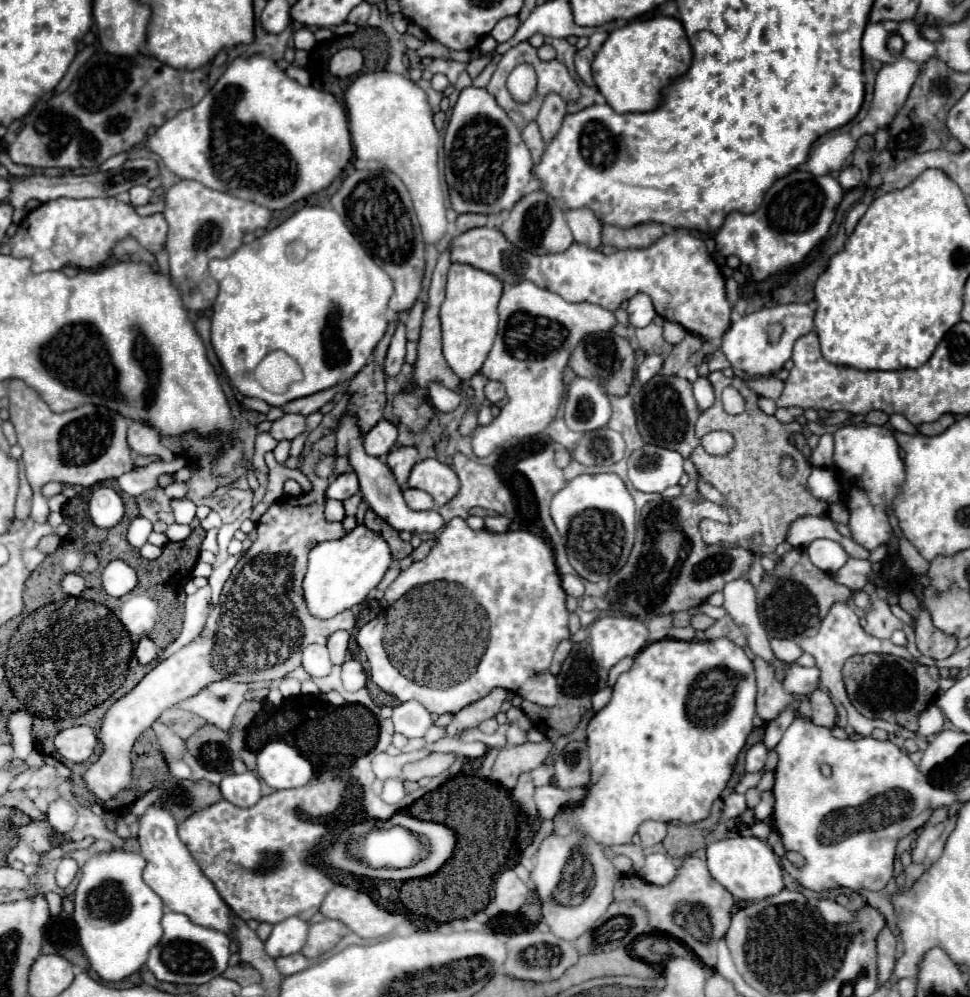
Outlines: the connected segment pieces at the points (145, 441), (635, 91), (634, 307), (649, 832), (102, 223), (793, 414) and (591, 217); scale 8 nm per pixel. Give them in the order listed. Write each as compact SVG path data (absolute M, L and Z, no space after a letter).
M131 422L127 432L127 442L133 454L139 454L139 456L157 454L167 460L167 452L161 446L161 438L159 434L155 434L155 430L151 430L151 426L139 426L139 422Z
M671 16L633 20L613 30L593 60L593 80L615 112L651 112L659 108L663 88L691 66L691 46L683 24Z
M635 294L635 296L629 300L627 314L629 314L629 322L631 322L635 328L643 328L643 326L651 324L653 318L655 318L655 308L653 308L651 298L649 298L647 294Z
M649 820L649 822L643 822L639 826L637 834L639 834L643 846L653 846L653 844L659 844L665 838L667 824L663 824L663 822L651 822Z
M57 198L31 210L23 218L23 224L19 224L19 230L13 236L13 240L9 240L9 246L13 242L13 256L29 258L33 262L35 272L61 270L67 264L85 270L97 270L111 254L113 244L125 236L137 238L137 242L143 248L155 254L161 250L165 242L167 220L163 218L163 214L143 218L135 214L135 210L129 204L119 202L117 198Z
M779 408L777 412L775 412L775 416L777 416L777 420L779 422L793 422L797 416L801 416L803 414L803 410L801 408Z
M589 208L565 210L565 218L575 242L587 244L591 248L601 246L601 220Z

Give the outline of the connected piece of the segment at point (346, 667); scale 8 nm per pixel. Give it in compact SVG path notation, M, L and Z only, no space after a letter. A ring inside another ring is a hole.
M347 660L343 664L343 686L345 686L345 690L357 692L357 690L365 688L365 680L367 680L367 674L357 660Z

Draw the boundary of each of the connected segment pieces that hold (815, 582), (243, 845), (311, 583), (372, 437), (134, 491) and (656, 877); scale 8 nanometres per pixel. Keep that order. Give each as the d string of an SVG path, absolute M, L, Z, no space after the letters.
M793 548L787 552L773 572L765 574L757 588L759 618L769 638L807 638L819 632L829 608L837 602L847 602L853 592L841 584L835 584L831 576L811 564L805 550Z
M327 770L313 776L301 788L275 790L263 782L259 776L261 800L251 808L231 806L227 800L221 800L213 806L197 810L187 820L179 824L179 838L199 864L201 872L213 882L219 890L221 898L231 906L231 910L241 920L257 920L277 924L289 916L297 916L301 920L309 920L329 890L335 888L335 882L321 872L321 868L307 862L309 852L321 844L327 836L327 826L319 820L321 816L331 816L343 802L349 790L349 778L339 770Z
M357 526L347 536L335 542L321 542L309 552L307 574L303 580L303 598L311 616L327 620L337 616L343 610L351 610L361 604L367 594L381 582L383 574L391 566L391 552L387 542L367 530L365 526Z
M379 420L367 434L365 434L365 452L377 458L385 458L397 440L397 426L389 420Z
M175 458L171 462L153 462L145 468L133 468L131 472L117 478L123 492L129 496L139 496L151 488L157 488L157 476L159 474L174 473L183 468L183 458Z
M649 854L645 866L639 870L639 874L641 874L643 880L647 880L651 884L665 886L675 878L677 868L675 868L675 864L673 864L673 860L669 856L665 856L665 854Z

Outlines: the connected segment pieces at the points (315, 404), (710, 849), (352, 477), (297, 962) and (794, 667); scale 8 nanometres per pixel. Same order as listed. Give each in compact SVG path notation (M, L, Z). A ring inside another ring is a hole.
M341 382L341 384L333 386L333 388L321 390L321 392L317 392L317 394L311 394L311 396L305 396L305 398L297 398L297 400L293 400L293 402L285 404L285 406L283 406L283 410L285 410L285 412L303 414L303 416L305 416L305 414L311 414L311 412L317 412L317 410L321 410L321 406L323 406L323 404L331 402L335 394L345 392L345 390L347 390L347 386L349 386L349 382Z
M755 836L751 838L729 838L719 840L707 846L707 868L711 876L721 882L735 898L739 900L763 900L779 894L783 886L783 868L779 864L779 856L773 848Z
M347 470L345 474L337 476L329 488L325 490L325 496L327 498L333 498L333 500L347 500L351 498L353 494L359 492L359 480L357 480L357 474L353 470Z
M291 954L291 956L281 956L275 960L279 972L283 976L291 976L291 974L297 974L301 970L305 970L309 966L309 960L303 958L303 954Z
M791 664L791 674L783 680L783 688L791 694L813 694L819 688L821 672L817 666L803 668L799 664Z

